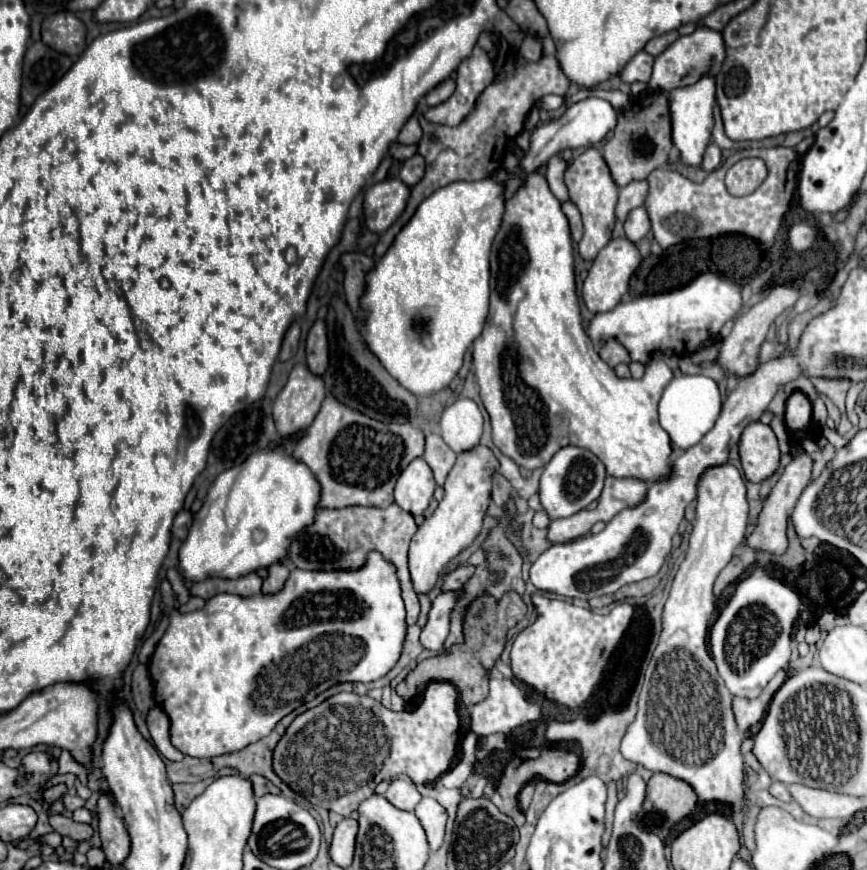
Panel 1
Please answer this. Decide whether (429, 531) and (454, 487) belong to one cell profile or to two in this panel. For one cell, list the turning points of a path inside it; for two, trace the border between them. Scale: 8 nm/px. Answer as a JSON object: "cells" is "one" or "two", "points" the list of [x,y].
{"cells":"one","points":[[446,510]]}

